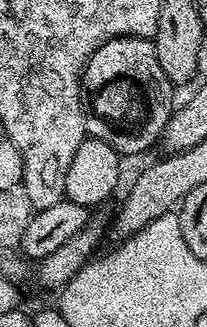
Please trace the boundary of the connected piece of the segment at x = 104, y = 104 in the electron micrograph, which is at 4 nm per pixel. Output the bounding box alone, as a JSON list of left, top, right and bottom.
[82,37,176,155]

